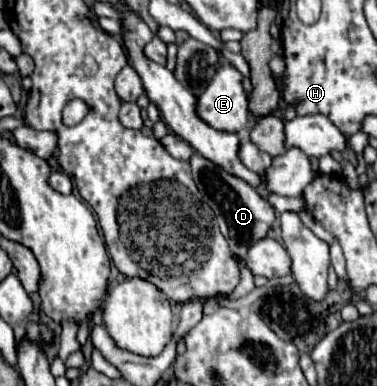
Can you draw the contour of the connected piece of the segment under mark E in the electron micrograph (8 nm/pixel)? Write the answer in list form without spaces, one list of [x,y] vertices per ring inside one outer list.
[[[220,66],[204,94],[198,98],[196,114],[222,132],[240,132],[248,118],[248,94],[242,88],[242,74],[234,66]]]

